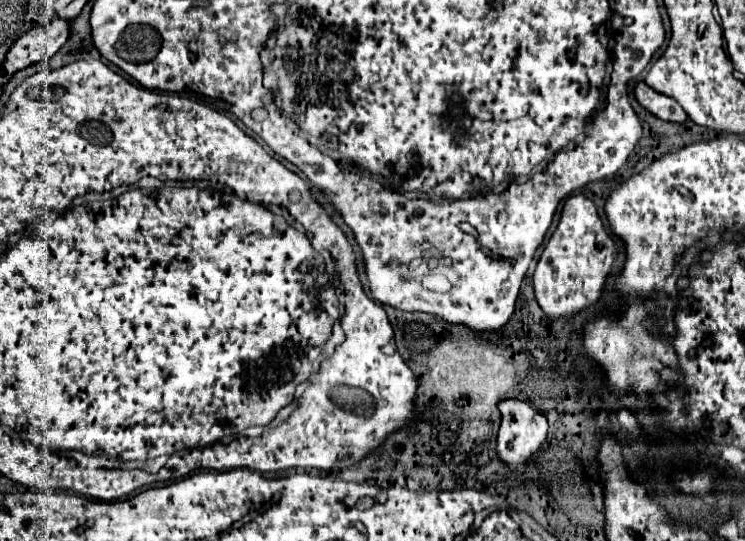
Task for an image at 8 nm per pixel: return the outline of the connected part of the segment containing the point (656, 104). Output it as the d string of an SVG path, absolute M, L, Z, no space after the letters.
M645 82L635 84L635 98L645 110L649 110L651 114L655 114L661 120L669 120L669 122L685 122L687 120L687 114L677 104L677 100L655 92Z

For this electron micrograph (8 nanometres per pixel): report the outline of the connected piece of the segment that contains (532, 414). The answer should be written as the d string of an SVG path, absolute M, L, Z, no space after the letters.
M503 400L499 404L501 410L501 428L499 428L499 438L497 438L497 452L501 456L501 460L513 468L523 468L523 464L535 456L541 448L541 444L547 438L547 418L535 410L533 406L529 406L527 402L521 400Z

